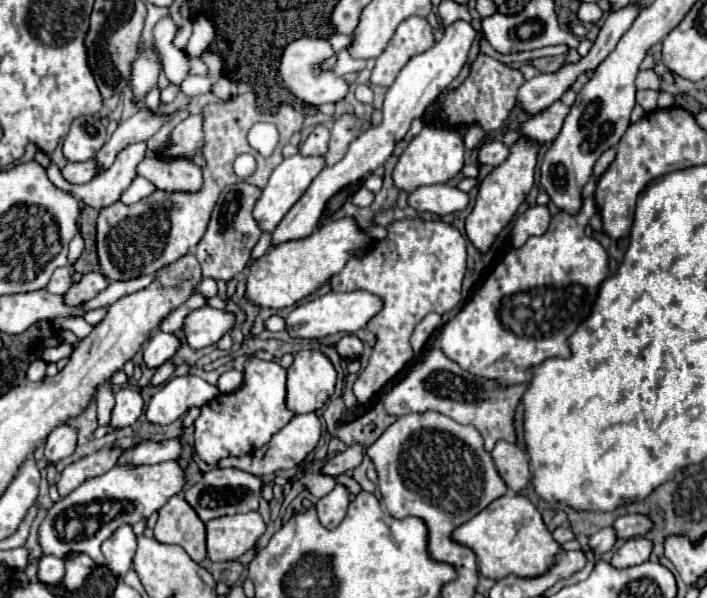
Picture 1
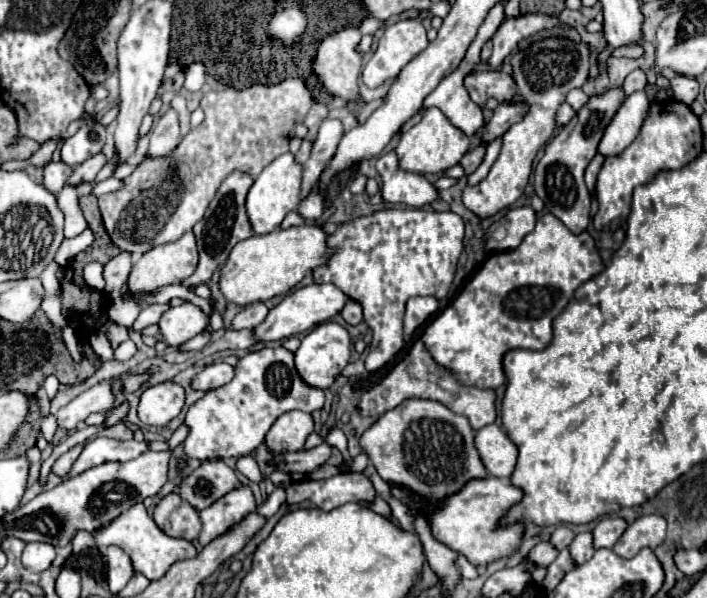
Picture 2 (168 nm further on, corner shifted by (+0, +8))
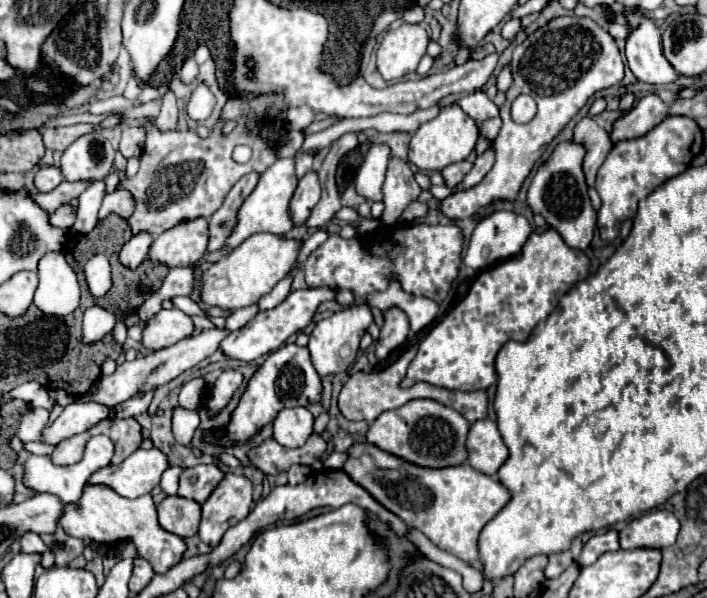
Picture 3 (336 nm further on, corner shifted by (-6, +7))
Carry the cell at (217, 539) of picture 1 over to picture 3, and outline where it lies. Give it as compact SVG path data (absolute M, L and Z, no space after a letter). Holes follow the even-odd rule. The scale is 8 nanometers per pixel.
M224 474L212 496L202 504L198 536L210 546L218 546L224 532L244 520L252 506L252 482L246 476Z

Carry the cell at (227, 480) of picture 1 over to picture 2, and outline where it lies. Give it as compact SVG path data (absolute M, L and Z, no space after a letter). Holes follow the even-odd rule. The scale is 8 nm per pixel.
M212 459L204 461L198 469L182 479L180 497L194 509L202 511L240 485L242 483L238 481L234 469L230 469L222 459Z

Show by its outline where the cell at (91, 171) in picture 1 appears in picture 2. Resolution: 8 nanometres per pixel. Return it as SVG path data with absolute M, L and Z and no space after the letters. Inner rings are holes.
M58 161L58 163L48 163L44 167L44 187L48 191L52 191L54 195L58 195L66 183L66 179L70 177L70 171L74 171L72 167L66 167L66 163Z

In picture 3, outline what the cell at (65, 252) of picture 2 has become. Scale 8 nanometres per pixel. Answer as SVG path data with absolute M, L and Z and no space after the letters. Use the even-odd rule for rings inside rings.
M118 190L106 196L102 202L102 219L111 213L119 215L123 219L128 219L134 212L134 198L127 190Z

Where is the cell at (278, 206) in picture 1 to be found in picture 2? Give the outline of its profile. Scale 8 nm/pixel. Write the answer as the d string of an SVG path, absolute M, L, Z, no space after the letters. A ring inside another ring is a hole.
M284 153L278 159L274 159L254 181L248 199L246 209L252 223L252 229L256 235L266 235L282 223L286 213L294 211L300 203L300 185L302 185L302 165L294 159L292 153Z

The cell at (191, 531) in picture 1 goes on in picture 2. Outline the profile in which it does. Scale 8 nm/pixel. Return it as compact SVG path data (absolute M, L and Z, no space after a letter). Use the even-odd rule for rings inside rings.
M168 493L154 511L156 525L170 537L194 541L200 535L200 515L178 493Z

